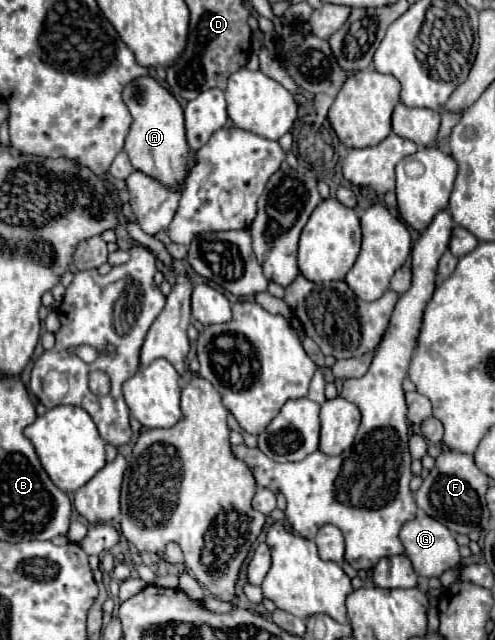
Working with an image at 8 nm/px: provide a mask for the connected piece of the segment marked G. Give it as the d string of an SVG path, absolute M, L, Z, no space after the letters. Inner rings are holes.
M419 513L413 521L407 521L399 533L405 553L413 563L413 569L419 577L441 577L443 571L455 567L461 561L459 555L459 545L453 539L453 535L447 531L447 527L443 527L437 519L431 519L425 513Z

